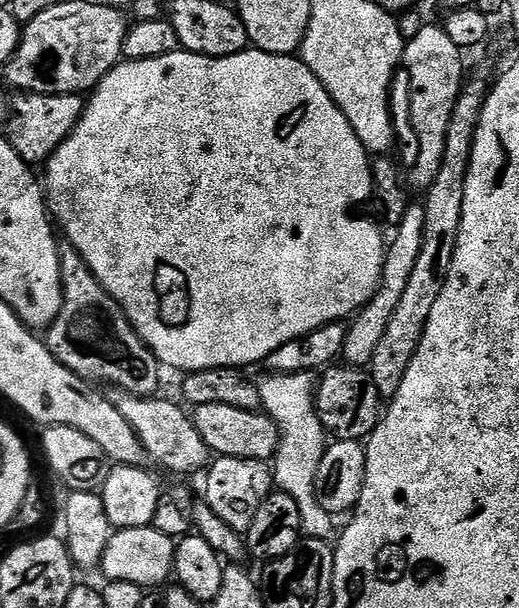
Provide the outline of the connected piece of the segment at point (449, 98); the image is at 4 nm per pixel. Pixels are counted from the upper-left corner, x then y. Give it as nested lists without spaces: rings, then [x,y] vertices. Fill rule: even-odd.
[[[422,24],[419,35],[408,38],[403,54],[403,73],[409,76],[409,125],[417,136],[417,162],[407,176],[410,190],[424,191],[435,183],[439,166],[443,163],[443,147],[447,143],[447,127],[451,111],[463,91],[466,80],[465,65],[461,62],[463,51],[451,43],[447,31],[440,24]]]

